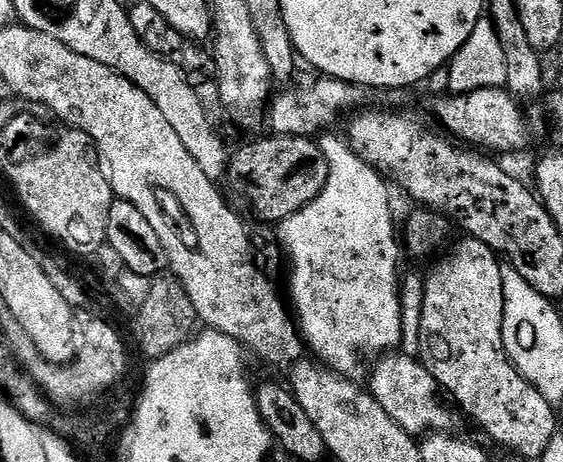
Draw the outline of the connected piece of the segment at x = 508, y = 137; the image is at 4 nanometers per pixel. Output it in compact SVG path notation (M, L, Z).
M481 87L467 95L450 93L447 96L447 99L435 101L434 115L442 122L441 130L449 133L455 140L490 153L518 151L529 141L530 131L526 128L525 117L522 116L523 104L509 91L501 87Z

